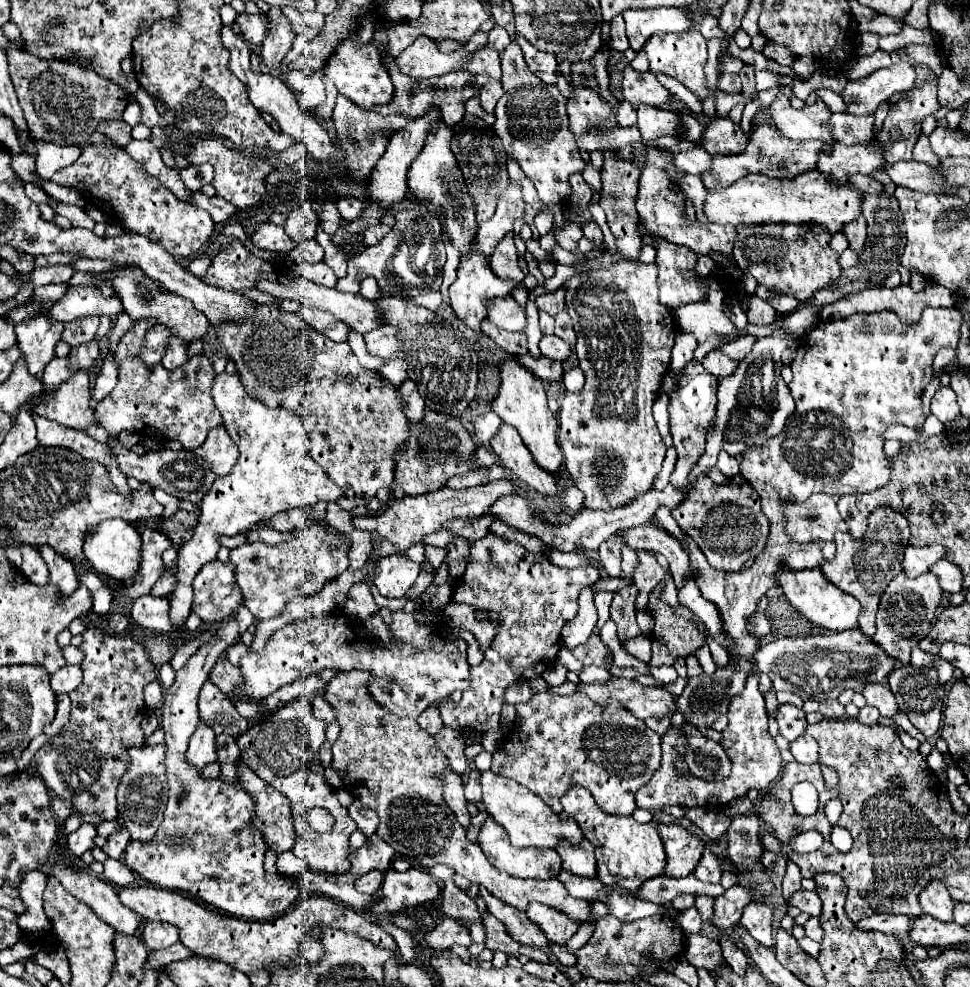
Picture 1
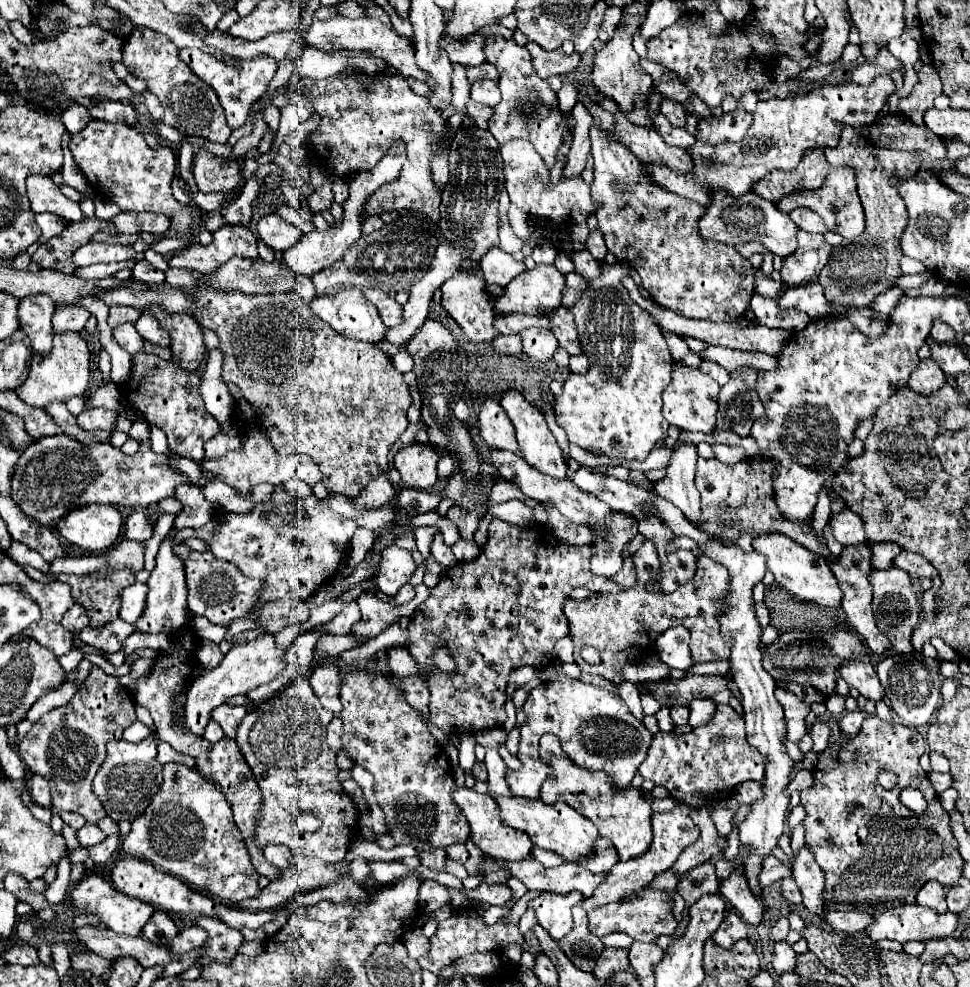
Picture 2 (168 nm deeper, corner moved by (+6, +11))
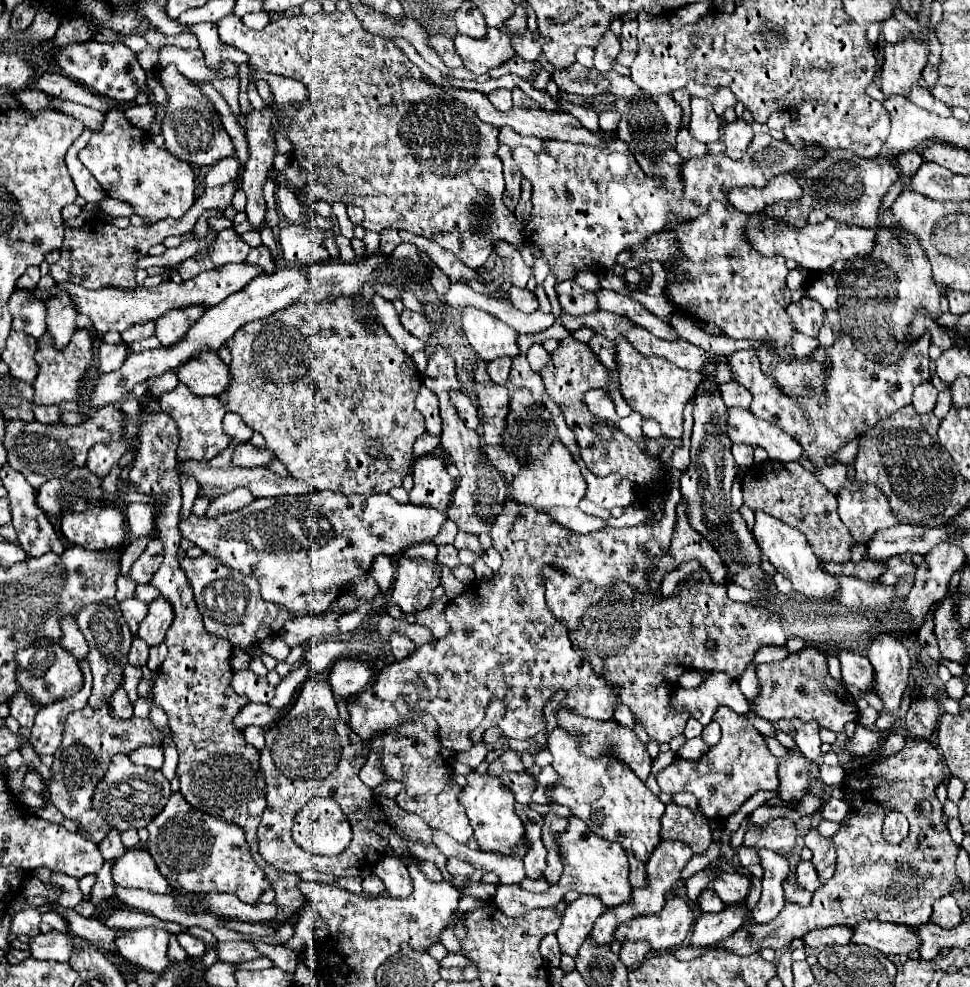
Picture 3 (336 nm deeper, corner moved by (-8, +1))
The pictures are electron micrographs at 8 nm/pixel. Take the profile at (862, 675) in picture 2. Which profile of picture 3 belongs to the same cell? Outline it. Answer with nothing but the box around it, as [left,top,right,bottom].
[839,650,875,690]

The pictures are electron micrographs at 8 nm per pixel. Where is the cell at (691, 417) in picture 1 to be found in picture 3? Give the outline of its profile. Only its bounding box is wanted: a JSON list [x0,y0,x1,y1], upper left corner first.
[671,500,727,584]

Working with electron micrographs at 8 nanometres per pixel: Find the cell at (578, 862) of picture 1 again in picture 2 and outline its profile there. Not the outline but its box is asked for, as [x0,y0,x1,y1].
[581,838,619,874]

